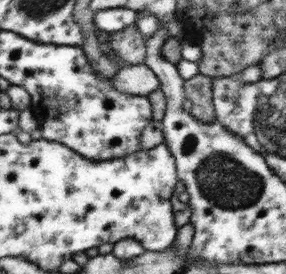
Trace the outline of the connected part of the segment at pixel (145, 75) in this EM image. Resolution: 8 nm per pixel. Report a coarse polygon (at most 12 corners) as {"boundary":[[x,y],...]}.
{"boundary":[[144,63],[126,65],[112,78],[121,92],[147,96],[160,88]]}

